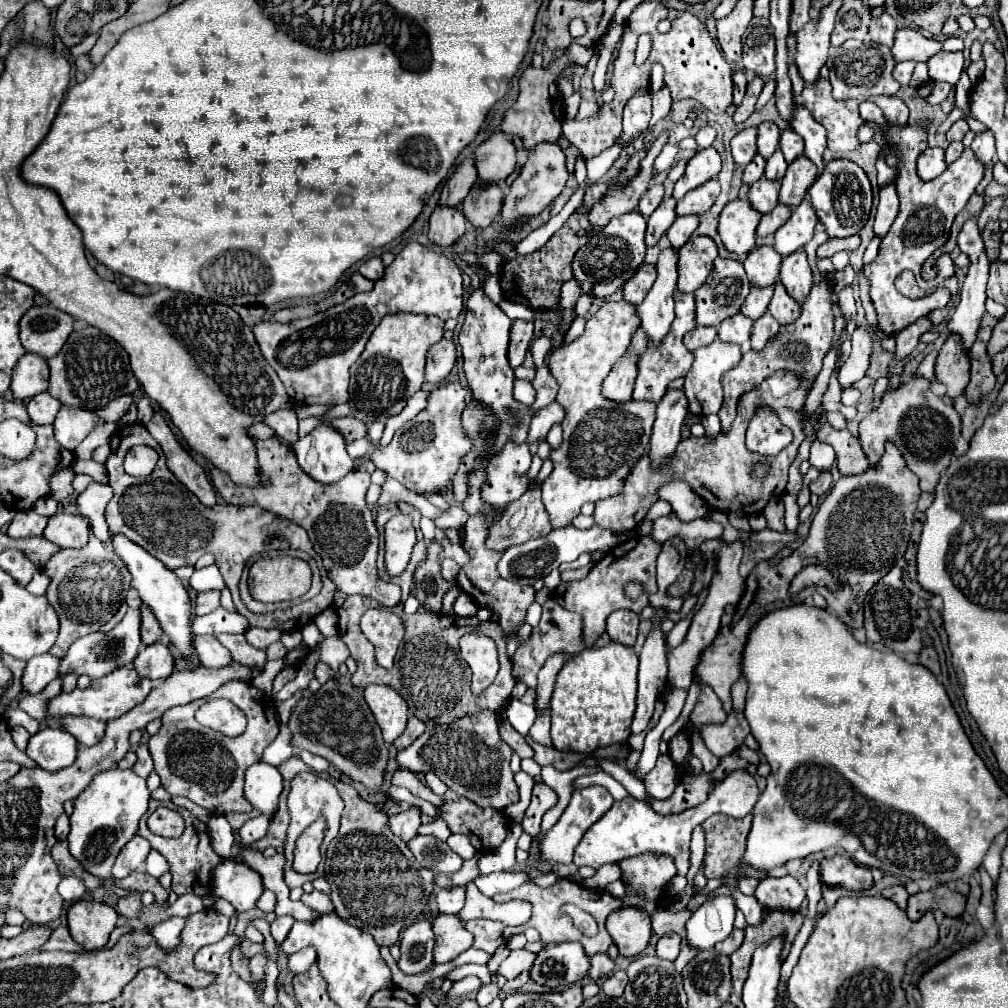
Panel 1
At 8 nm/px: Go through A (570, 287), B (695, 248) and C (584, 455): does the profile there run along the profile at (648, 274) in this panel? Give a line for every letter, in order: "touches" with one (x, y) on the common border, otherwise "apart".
A: apart
B: apart
C: touches (630, 302)

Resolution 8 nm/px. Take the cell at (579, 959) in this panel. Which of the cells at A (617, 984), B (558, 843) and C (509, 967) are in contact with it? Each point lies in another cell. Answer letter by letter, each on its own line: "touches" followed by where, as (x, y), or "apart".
A: apart
B: apart
C: touches (533, 962)

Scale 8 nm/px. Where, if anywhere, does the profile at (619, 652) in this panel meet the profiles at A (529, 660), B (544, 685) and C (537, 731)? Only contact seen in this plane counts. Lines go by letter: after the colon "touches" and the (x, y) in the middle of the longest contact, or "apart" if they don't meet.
A: touches (577, 653)
B: touches (555, 683)
C: touches (549, 728)

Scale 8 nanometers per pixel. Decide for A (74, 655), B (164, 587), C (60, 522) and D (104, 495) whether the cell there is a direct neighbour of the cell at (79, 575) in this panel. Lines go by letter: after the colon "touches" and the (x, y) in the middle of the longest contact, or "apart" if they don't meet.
A: touches (74, 641)
B: touches (124, 563)
C: touches (79, 547)
D: touches (100, 539)

